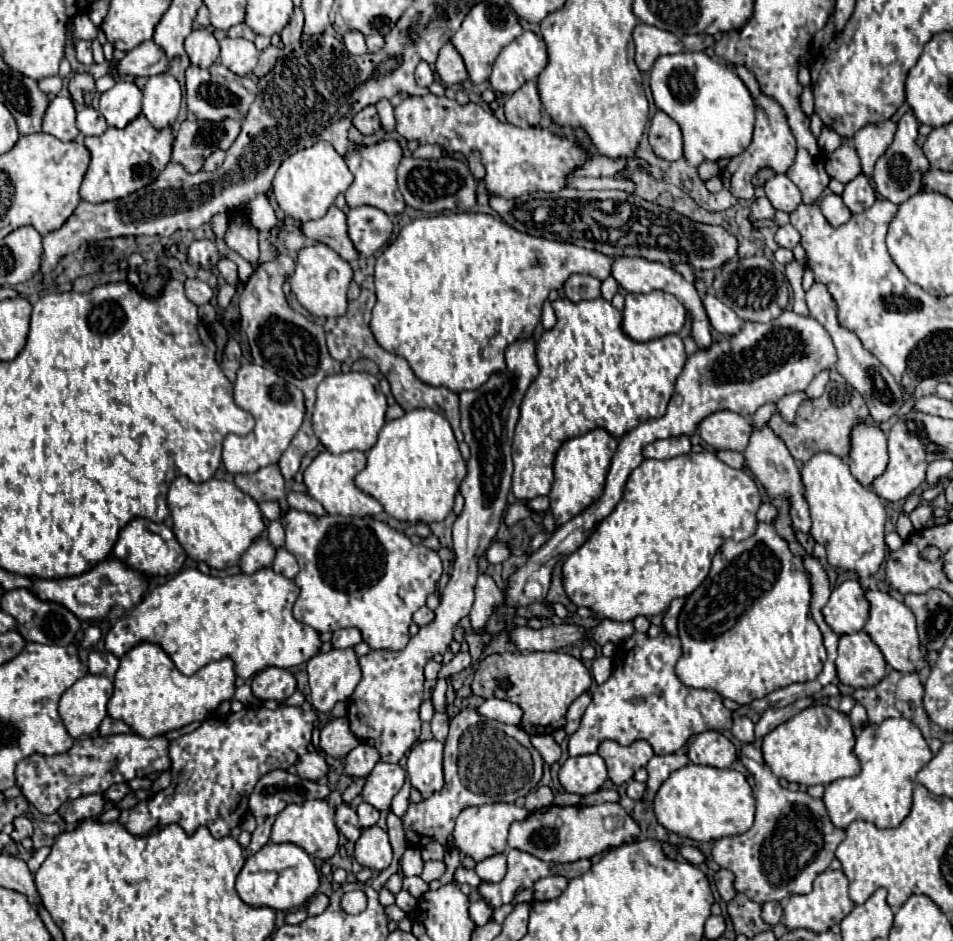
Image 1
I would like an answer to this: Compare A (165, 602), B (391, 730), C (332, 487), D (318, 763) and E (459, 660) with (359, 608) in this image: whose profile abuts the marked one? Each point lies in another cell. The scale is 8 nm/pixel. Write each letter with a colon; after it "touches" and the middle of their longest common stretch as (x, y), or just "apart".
A: touches (293, 613)
B: touches (393, 650)
C: touches (351, 516)
D: apart
E: apart

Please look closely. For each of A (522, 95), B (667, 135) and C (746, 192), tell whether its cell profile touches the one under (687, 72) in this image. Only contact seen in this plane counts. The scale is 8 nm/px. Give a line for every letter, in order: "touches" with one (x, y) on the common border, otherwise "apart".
A: apart
B: touches (677, 124)
C: touches (752, 132)

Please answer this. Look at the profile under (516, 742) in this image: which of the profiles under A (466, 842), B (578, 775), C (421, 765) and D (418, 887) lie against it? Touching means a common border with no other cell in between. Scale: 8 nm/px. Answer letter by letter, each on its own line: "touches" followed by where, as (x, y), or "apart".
A: touches (478, 805)
B: apart
C: touches (442, 773)
D: apart

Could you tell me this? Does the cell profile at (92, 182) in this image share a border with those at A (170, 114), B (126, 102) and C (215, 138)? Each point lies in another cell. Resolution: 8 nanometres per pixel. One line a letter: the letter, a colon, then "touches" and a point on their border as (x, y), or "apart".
A: touches (152, 124)
B: touches (126, 124)
C: touches (172, 147)

